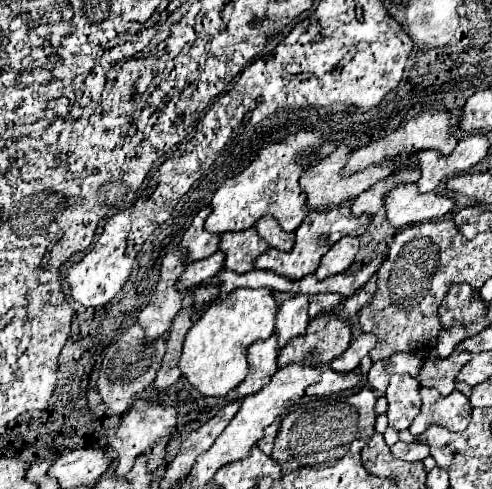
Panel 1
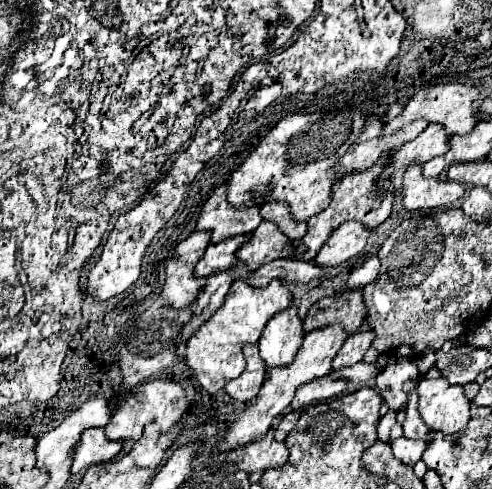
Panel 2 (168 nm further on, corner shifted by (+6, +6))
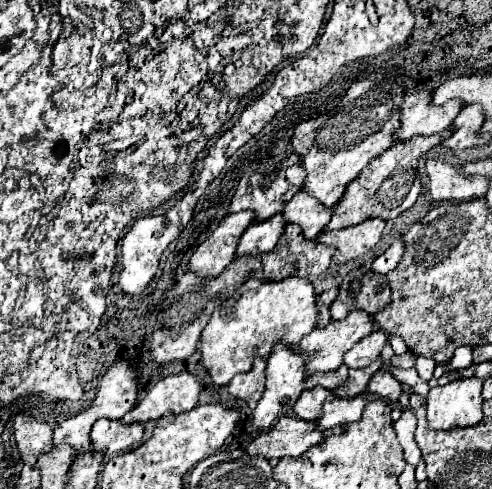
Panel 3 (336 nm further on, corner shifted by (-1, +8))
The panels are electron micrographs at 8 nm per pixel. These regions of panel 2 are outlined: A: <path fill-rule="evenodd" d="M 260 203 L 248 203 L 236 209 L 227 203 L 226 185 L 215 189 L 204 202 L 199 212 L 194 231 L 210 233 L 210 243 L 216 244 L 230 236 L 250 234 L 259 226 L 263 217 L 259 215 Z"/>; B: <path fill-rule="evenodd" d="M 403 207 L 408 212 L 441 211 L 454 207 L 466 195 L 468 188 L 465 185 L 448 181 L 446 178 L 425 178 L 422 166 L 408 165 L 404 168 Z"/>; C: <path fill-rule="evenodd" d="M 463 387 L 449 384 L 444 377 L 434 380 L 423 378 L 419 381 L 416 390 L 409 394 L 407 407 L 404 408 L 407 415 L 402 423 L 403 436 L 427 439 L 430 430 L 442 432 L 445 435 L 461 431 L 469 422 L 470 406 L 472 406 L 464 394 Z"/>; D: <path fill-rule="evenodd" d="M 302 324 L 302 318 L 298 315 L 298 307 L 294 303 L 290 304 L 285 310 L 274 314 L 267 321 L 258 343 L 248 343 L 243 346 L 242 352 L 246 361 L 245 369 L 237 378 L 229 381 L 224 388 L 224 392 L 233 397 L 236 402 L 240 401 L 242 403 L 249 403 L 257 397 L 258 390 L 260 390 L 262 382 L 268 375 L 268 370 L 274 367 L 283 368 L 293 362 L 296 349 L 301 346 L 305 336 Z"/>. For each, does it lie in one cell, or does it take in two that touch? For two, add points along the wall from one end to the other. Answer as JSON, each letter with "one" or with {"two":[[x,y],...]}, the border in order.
{"A":"one","B":"one","C":{"two":[[416,390],[417,413],[419,418],[430,429]]},"D":{"two":[[258,343],[259,355],[267,371]]}}

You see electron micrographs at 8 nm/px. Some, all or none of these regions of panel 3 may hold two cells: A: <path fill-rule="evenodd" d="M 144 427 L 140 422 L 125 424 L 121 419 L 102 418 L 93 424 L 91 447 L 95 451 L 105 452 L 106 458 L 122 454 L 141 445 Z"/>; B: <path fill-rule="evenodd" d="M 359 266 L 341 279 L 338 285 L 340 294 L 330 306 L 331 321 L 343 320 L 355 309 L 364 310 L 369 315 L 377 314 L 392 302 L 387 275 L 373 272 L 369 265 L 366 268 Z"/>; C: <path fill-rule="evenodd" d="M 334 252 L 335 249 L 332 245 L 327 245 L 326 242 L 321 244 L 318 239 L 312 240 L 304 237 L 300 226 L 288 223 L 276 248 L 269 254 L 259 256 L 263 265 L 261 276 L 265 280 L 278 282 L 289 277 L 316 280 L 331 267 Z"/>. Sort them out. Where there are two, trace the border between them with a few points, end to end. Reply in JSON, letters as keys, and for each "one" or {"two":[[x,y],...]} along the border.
{"A":"one","B":"one","C":"one"}

